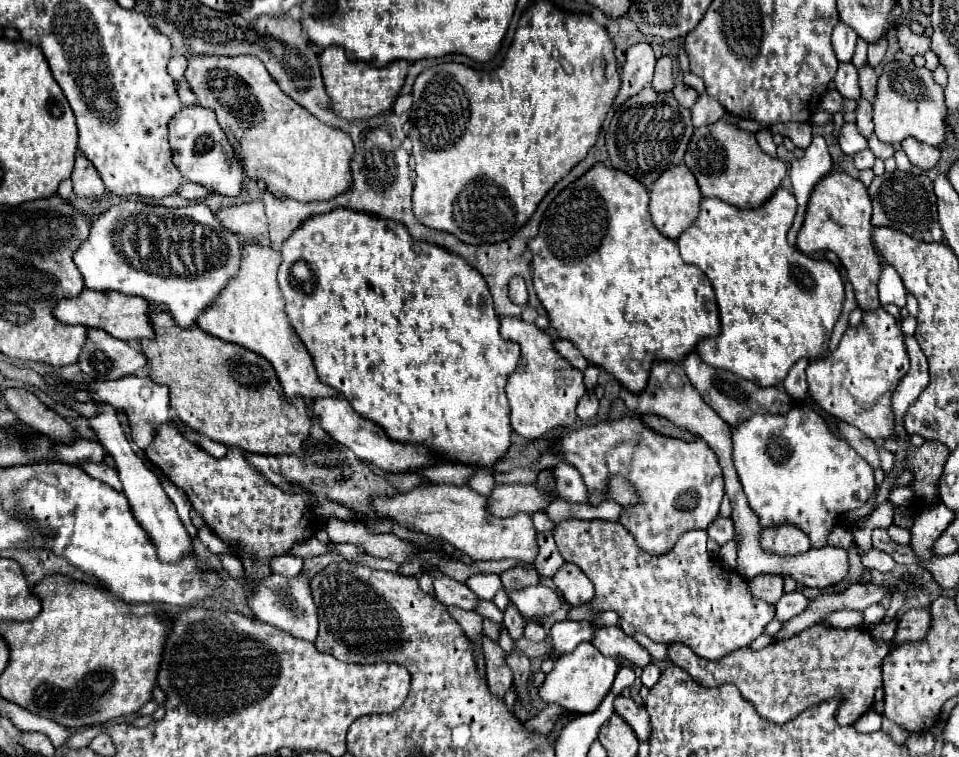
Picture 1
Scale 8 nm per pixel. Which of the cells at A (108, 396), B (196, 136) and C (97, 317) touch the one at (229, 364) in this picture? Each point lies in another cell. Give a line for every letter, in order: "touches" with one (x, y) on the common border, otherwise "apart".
A: touches (166, 387)
B: apart
C: touches (153, 330)

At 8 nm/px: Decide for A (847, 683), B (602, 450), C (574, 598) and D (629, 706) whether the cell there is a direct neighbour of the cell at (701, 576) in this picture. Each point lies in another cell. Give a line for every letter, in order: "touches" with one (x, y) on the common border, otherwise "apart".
A: touches (702, 656)
B: touches (650, 552)
C: touches (585, 576)
D: apart

